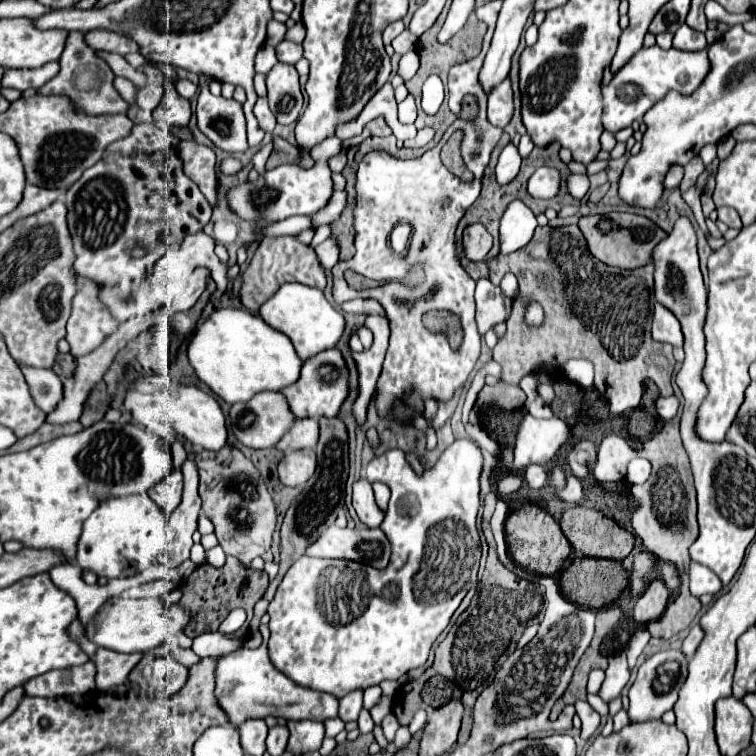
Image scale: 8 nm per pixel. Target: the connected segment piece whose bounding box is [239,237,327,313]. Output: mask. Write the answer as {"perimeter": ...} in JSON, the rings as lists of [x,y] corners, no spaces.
{"perimeter":[[[265,237],[257,247],[253,259],[249,261],[247,269],[241,273],[241,277],[243,283],[239,289],[239,299],[243,307],[247,307],[253,313],[257,313],[259,305],[263,305],[263,301],[267,301],[267,297],[271,297],[283,283],[295,281],[317,289],[325,289],[327,283],[325,271],[321,269],[315,251],[309,245],[299,243],[295,237]]]}

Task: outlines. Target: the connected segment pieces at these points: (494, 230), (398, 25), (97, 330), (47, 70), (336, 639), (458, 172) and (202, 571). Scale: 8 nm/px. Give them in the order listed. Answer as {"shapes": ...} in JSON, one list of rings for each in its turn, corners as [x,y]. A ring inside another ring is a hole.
{"shapes":[[[[504,132],[500,142],[495,147],[491,154],[491,163],[487,165],[487,169],[485,169],[485,175],[483,175],[483,179],[481,179],[481,185],[483,185],[483,189],[481,189],[481,195],[479,195],[479,199],[467,209],[467,213],[465,213],[464,217],[458,224],[455,236],[456,236],[456,245],[457,245],[457,255],[461,260],[461,265],[463,265],[463,269],[475,279],[475,281],[479,281],[479,279],[483,279],[483,277],[487,277],[489,275],[489,269],[487,269],[487,265],[485,263],[473,263],[473,261],[467,261],[467,258],[463,256],[462,253],[462,236],[465,227],[467,225],[471,225],[471,223],[481,223],[481,225],[485,225],[485,229],[491,233],[493,237],[493,247],[489,252],[489,259],[493,259],[499,255],[500,252],[500,241],[499,241],[499,220],[501,219],[501,215],[503,215],[503,211],[507,209],[507,205],[511,203],[511,201],[515,201],[515,199],[521,199],[535,214],[535,216],[540,213],[544,213],[545,209],[549,207],[549,203],[545,201],[545,199],[533,199],[529,193],[527,193],[527,179],[533,175],[533,171],[539,167],[539,165],[547,165],[547,167],[555,167],[555,169],[559,169],[561,174],[561,186],[559,189],[559,193],[557,193],[557,197],[553,197],[553,209],[561,209],[563,205],[573,205],[575,203],[575,199],[567,193],[566,180],[567,175],[569,175],[569,169],[567,169],[567,165],[559,159],[559,143],[551,143],[547,149],[549,149],[549,157],[545,159],[545,147],[535,147],[533,151],[531,151],[531,155],[527,157],[527,159],[523,159],[523,165],[521,165],[521,171],[519,171],[519,175],[511,181],[511,183],[507,183],[507,185],[499,185],[497,181],[495,181],[495,163],[498,160],[498,157],[506,144],[506,140],[510,138],[509,134]]],[[[395,21],[395,23],[391,23],[387,29],[385,29],[385,33],[383,33],[383,41],[385,41],[385,47],[387,47],[387,53],[389,55],[393,55],[393,49],[391,49],[391,41],[401,33],[405,29],[405,25],[403,25],[403,21]]],[[[75,273],[75,281],[79,285],[75,297],[71,299],[71,317],[67,323],[67,341],[73,341],[73,355],[81,357],[93,349],[97,349],[113,331],[115,319],[97,299],[97,283]]],[[[59,63],[43,65],[43,69],[7,69],[1,81],[1,87],[11,87],[17,91],[25,89],[39,89],[49,79],[53,79],[59,73]]],[[[457,439],[441,453],[437,463],[421,475],[413,471],[401,449],[389,449],[381,457],[371,459],[365,470],[369,483],[381,481],[391,489],[389,509],[381,523],[381,531],[391,543],[391,561],[385,569],[373,569],[347,559],[297,559],[269,603],[271,663],[297,685],[331,693],[337,699],[359,687],[399,679],[407,671],[425,665],[433,641],[449,625],[467,589],[477,585],[481,545],[475,521],[481,505],[481,465],[481,451],[469,439]]],[[[456,131],[449,138],[441,151],[441,160],[443,164],[456,176],[465,181],[470,181],[470,173],[465,166],[460,153],[460,143],[462,139],[462,131]]],[[[227,557],[227,563],[221,569],[215,569],[213,565],[199,565],[183,583],[183,587],[179,585],[183,597],[179,601],[181,607],[185,607],[187,611],[191,611],[191,621],[185,627],[185,635],[195,637],[201,635],[205,631],[217,631],[221,621],[235,609],[241,607],[247,611],[247,623],[251,621],[253,615],[253,605],[263,597],[265,589],[269,585],[269,575],[265,571],[259,569],[251,569],[245,567],[239,559],[235,557]]]]}

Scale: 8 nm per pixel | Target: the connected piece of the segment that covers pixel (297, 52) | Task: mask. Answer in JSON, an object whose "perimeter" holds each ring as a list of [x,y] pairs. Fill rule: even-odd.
{"perimeter":[[[281,41],[277,47],[277,59],[281,63],[297,63],[301,57],[303,57],[303,47],[297,45],[297,43],[291,43],[291,41]]]}

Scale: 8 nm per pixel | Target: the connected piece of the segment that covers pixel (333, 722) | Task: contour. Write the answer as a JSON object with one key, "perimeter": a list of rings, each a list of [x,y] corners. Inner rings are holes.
{"perimeter":[[[337,717],[335,719],[327,719],[323,725],[325,725],[325,737],[335,737],[337,733],[341,733],[345,729],[345,723],[339,721]]]}

